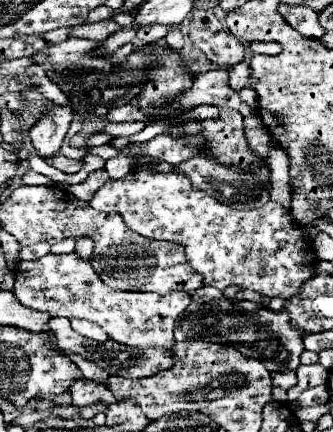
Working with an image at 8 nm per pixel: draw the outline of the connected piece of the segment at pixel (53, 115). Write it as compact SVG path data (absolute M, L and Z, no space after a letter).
M51 102L45 106L45 118L39 118L29 130L31 142L39 152L39 156L49 158L55 152L59 152L71 120L73 120L71 106L57 106Z

